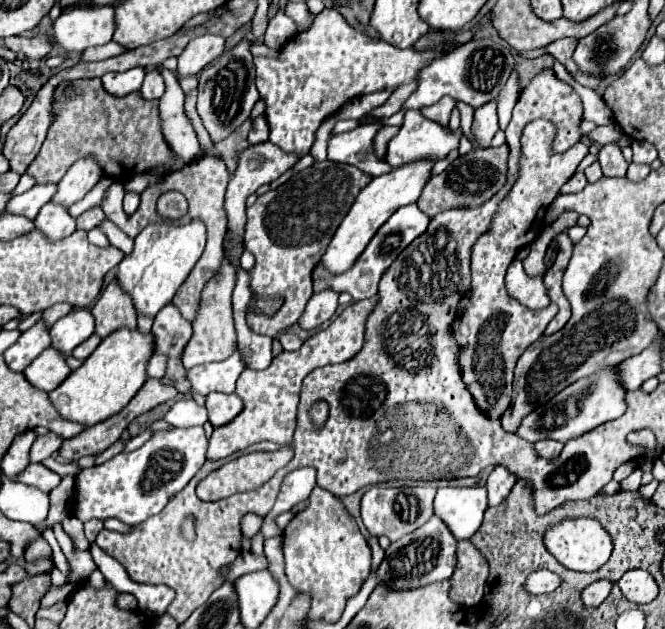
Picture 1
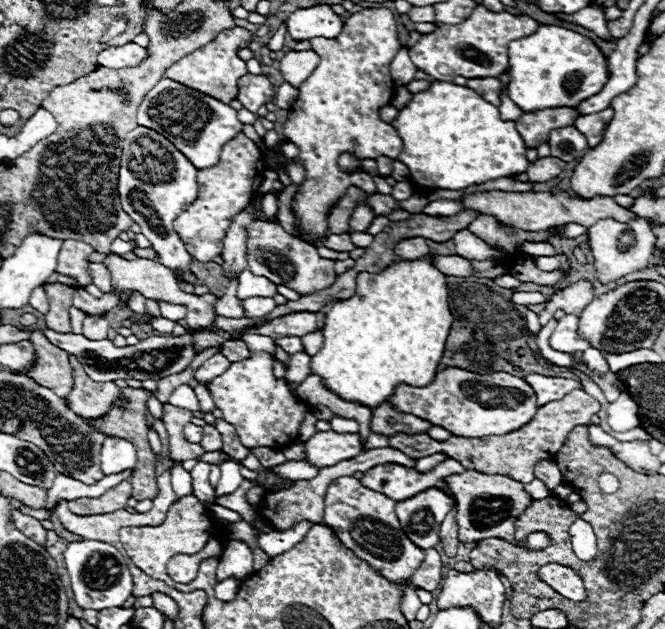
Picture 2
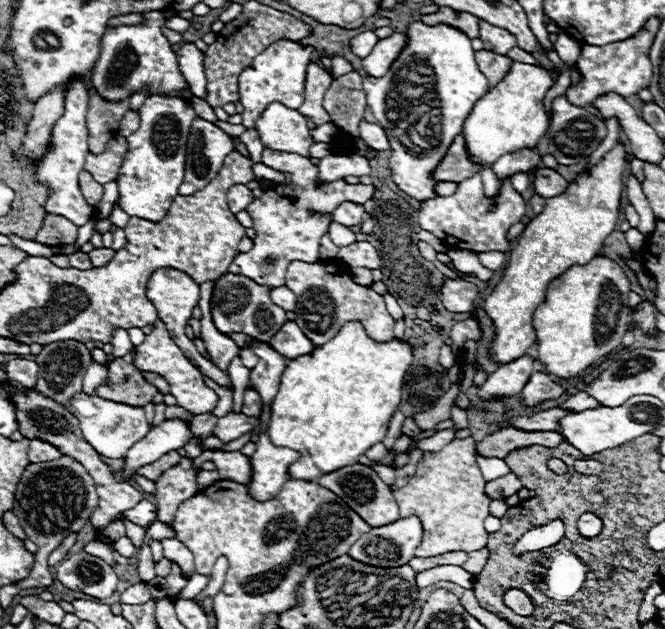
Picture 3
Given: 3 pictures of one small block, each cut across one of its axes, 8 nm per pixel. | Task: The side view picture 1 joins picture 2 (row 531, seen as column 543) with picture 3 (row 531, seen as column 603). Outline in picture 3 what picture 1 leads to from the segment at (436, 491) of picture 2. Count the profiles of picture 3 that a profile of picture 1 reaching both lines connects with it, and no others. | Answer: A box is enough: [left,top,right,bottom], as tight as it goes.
[350,516,424,566]

